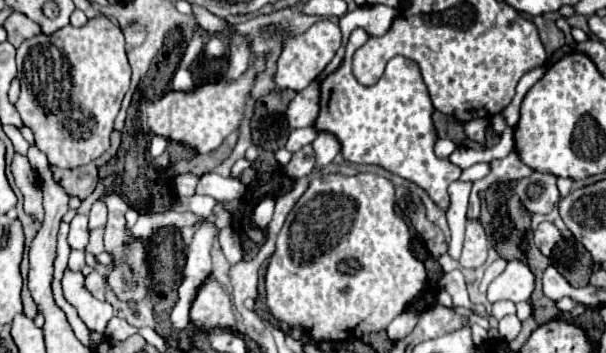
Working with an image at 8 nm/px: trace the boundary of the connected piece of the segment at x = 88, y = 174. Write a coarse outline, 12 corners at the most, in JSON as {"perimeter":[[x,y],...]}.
{"perimeter":[[113,132],[111,148],[89,166],[59,170],[55,182],[69,196],[81,200],[93,192],[97,170],[115,156],[121,134]]}

